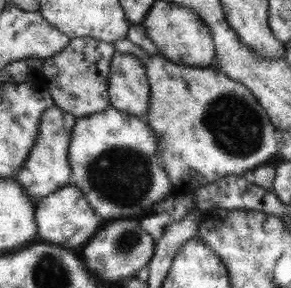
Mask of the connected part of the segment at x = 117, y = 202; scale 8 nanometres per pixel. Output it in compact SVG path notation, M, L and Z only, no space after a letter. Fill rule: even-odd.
M109 106L96 114L78 117L71 130L68 163L72 172L71 184L85 196L95 215L103 220L132 219L147 215L150 208L175 191L173 183L159 159L159 143L153 129L142 117L133 116Z

